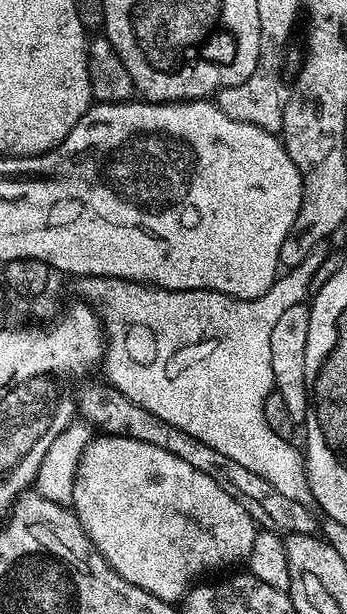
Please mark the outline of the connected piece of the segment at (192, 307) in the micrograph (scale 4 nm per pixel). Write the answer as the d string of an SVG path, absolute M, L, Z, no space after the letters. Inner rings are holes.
M328 240L317 241L313 253L299 267L280 274L275 284L256 299L230 299L225 293L216 291L167 291L164 287L135 283L129 279L89 285L95 303L111 311L111 319L119 326L119 335L123 338L127 367L108 369L110 386L169 426L183 430L210 448L225 453L230 460L269 481L283 496L301 503L311 499L304 452L300 448L298 451L294 442L277 437L265 423L265 399L275 391L269 336L273 333L273 325L277 325L281 313L285 313L289 305L297 305L308 298L316 282L315 274L327 259L327 246Z

